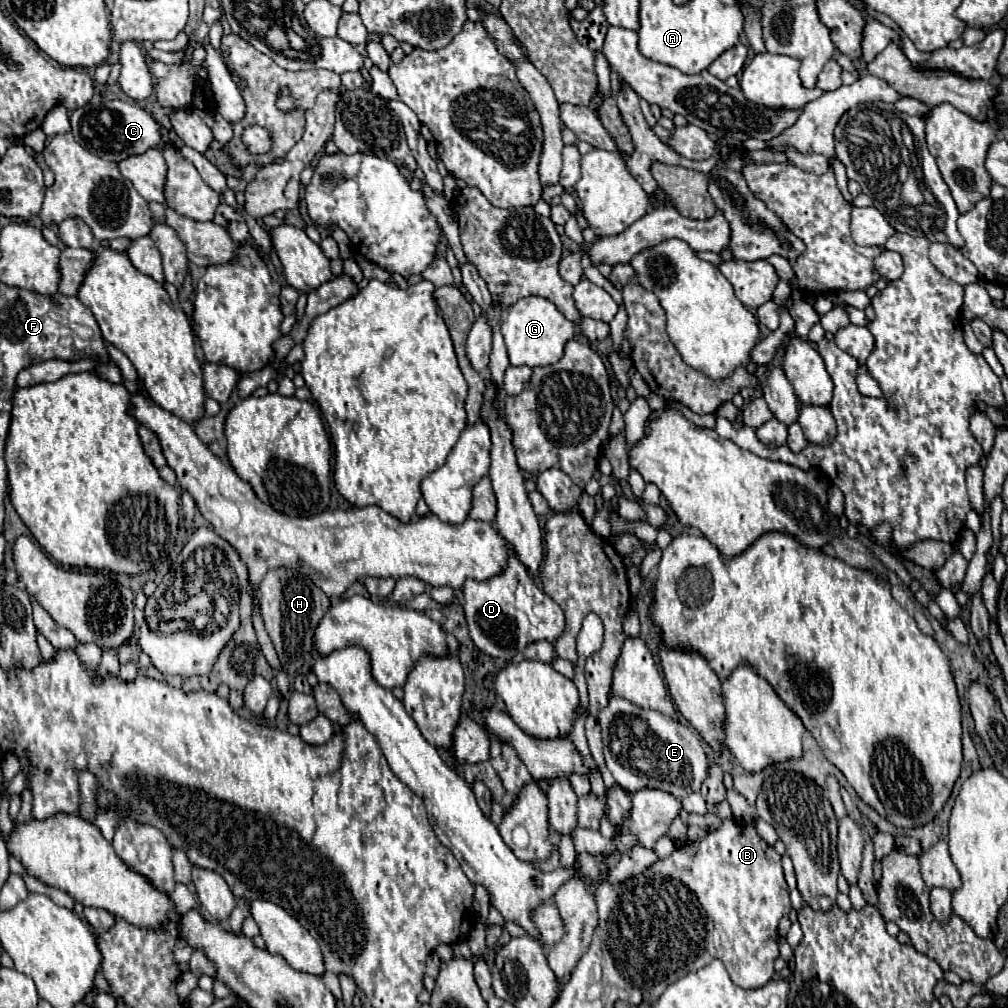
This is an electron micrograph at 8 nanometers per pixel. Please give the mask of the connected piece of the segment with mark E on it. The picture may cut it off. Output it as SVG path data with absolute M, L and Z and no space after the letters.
M612 696L608 706L598 712L598 722L602 726L606 766L622 788L628 792L658 788L678 800L700 790L708 772L708 758L696 732L682 722L674 722L654 710L638 708L620 696Z

